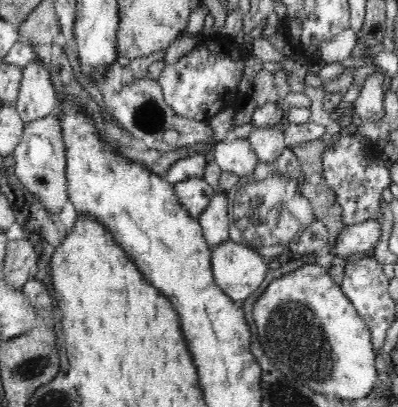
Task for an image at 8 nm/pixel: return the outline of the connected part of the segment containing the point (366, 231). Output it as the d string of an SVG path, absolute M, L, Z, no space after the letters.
M374 220L345 226L337 236L334 255L346 258L359 252L373 251L381 235L381 223Z

